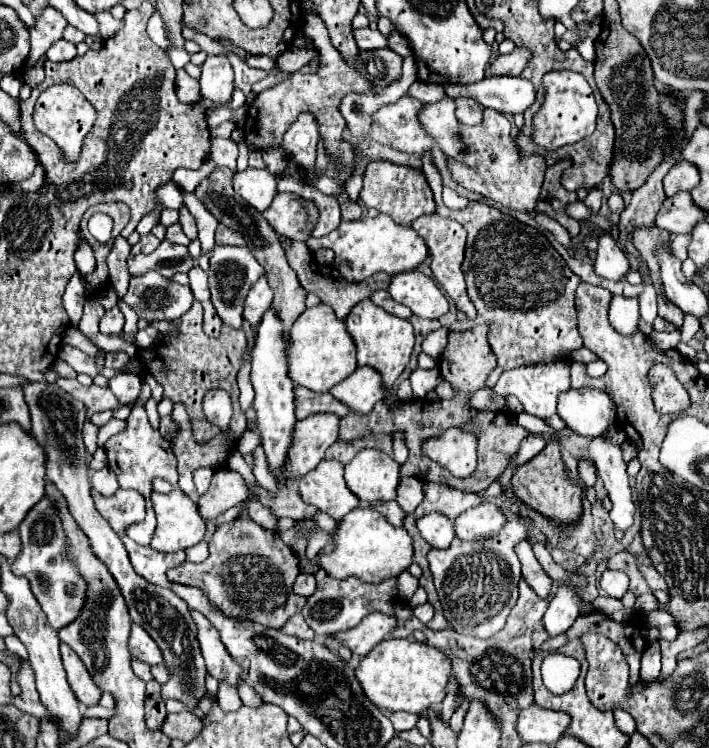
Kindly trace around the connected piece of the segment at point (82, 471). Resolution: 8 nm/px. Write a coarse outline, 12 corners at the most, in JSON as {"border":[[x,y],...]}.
{"border":[[49,382],[23,386],[45,470],[131,620],[169,666],[163,698],[195,712],[205,660],[185,600],[141,580],[99,516],[83,402]]}

